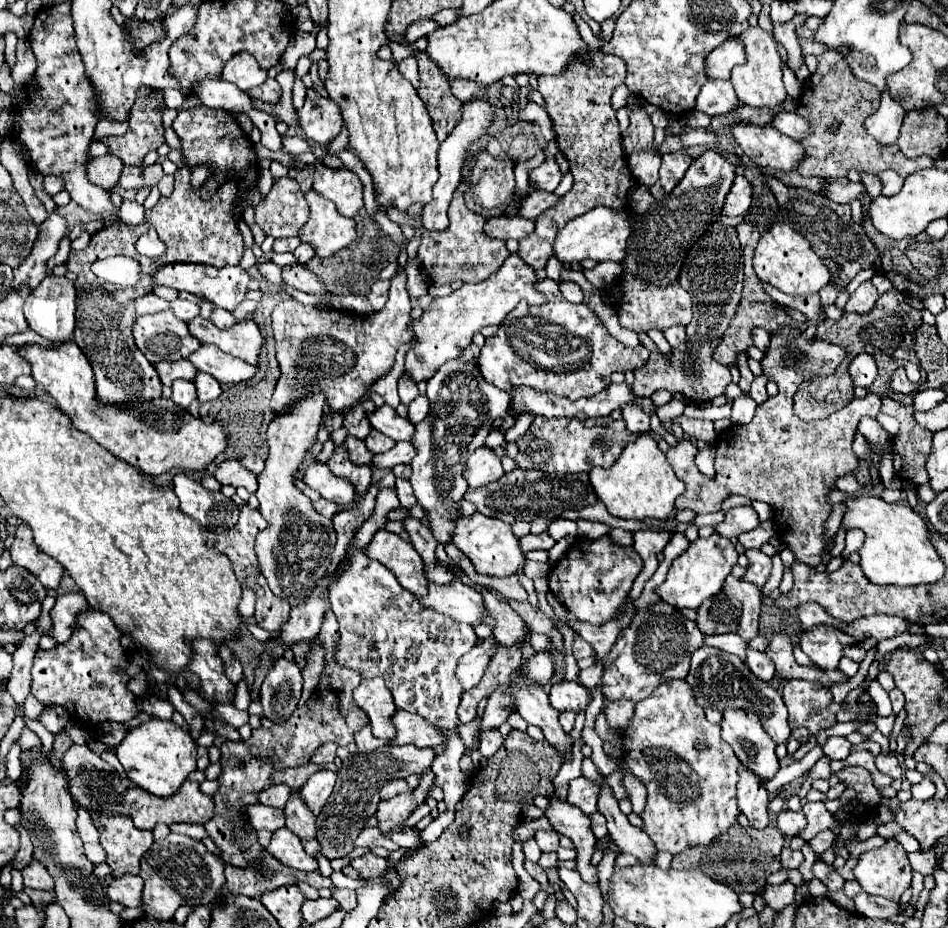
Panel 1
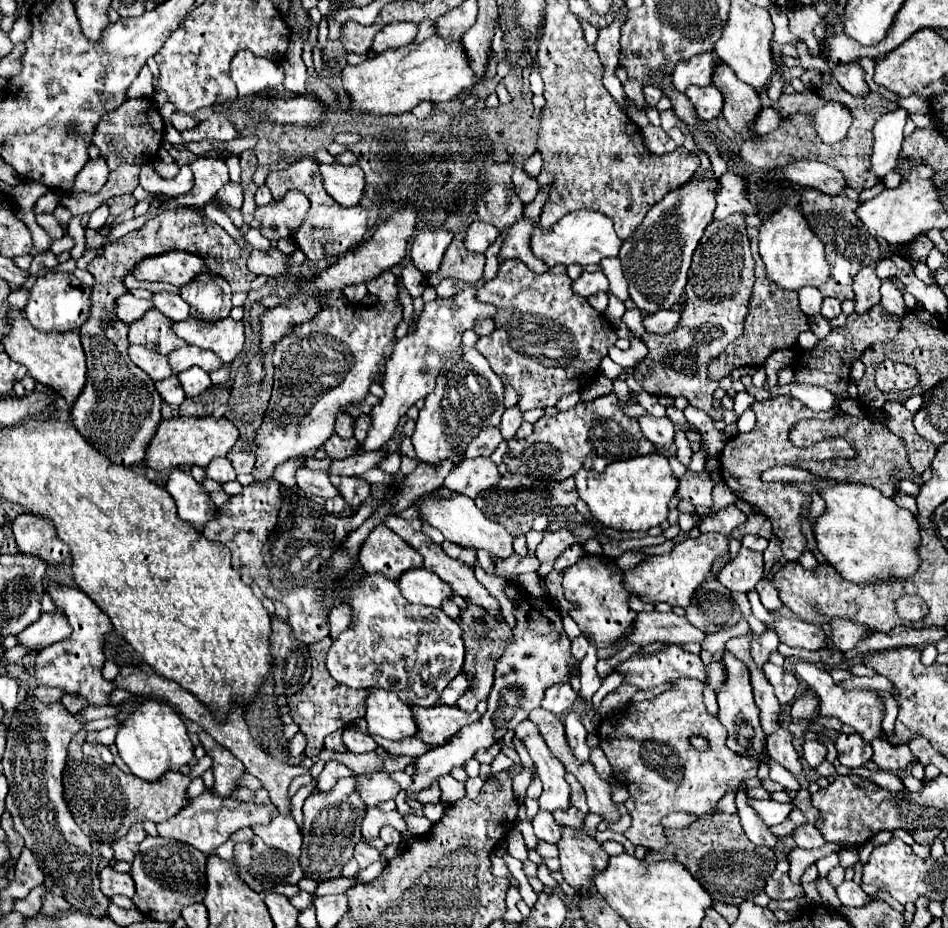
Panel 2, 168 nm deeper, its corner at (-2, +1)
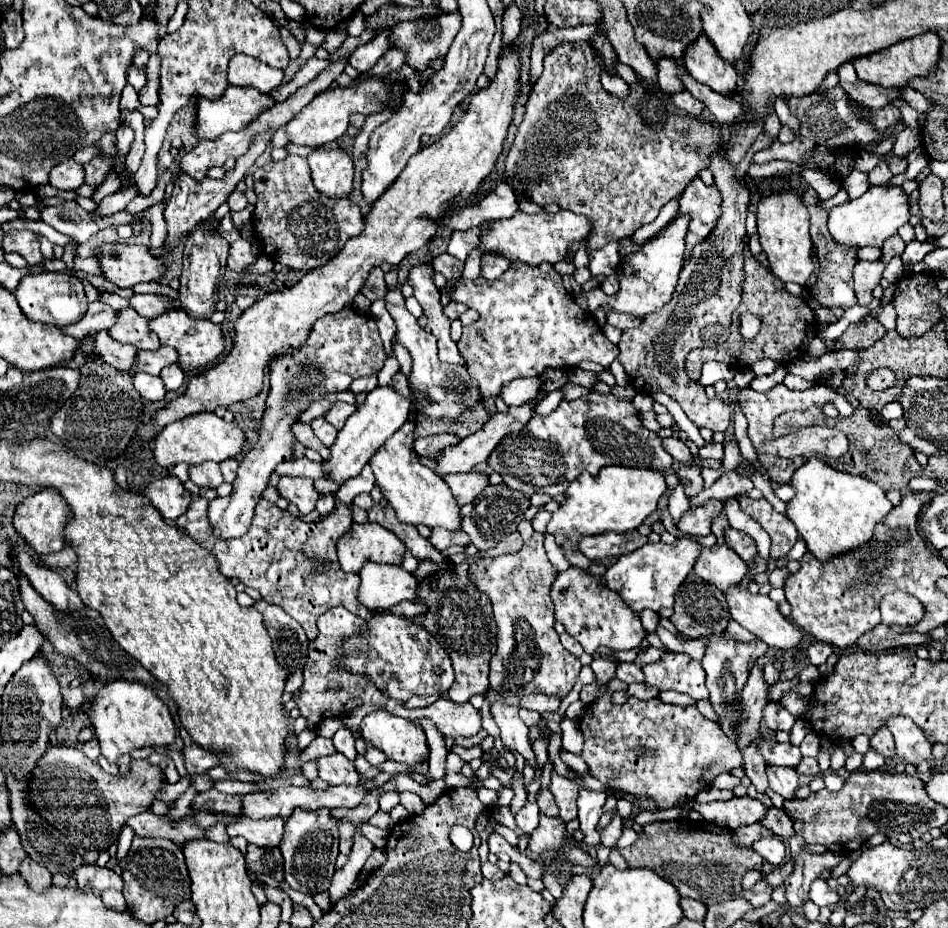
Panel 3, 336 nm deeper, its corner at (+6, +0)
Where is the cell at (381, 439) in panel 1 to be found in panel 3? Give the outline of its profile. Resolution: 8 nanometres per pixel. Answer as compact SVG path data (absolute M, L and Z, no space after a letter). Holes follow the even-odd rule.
M334 403L326 413L324 413L324 419L334 425L338 431L344 427L346 419L356 411L356 405L348 405L348 403Z

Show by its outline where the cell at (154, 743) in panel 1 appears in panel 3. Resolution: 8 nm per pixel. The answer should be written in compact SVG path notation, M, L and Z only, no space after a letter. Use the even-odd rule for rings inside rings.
M132 681L106 683L94 701L90 703L88 717L94 727L94 735L100 741L102 755L110 763L118 763L118 757L140 747L168 745L176 737L176 727L166 703L154 693L152 687Z

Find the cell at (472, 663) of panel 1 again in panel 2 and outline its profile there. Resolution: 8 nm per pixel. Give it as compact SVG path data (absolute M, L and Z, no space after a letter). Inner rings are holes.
M460 672L450 684L448 688L442 692L440 696L440 704L448 704L448 706L454 706L456 700L468 690L468 676L464 676L464 672Z

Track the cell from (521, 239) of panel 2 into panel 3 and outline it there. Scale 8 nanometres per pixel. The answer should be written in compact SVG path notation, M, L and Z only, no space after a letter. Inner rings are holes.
M486 253L486 255L482 257L482 271L480 271L480 275L482 275L484 279L488 279L488 281L494 281L494 279L498 279L508 267L510 267L510 261L508 261L506 257Z

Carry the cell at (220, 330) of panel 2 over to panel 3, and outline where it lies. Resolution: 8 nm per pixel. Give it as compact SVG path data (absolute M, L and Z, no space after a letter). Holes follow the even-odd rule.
M172 309L168 313L162 313L160 317L150 319L148 325L158 335L160 345L168 345L178 351L178 357L180 357L178 365L184 371L190 371L196 367L206 367L210 361L214 361L224 351L224 337L222 337L220 325L212 323L210 319L192 319L182 309Z

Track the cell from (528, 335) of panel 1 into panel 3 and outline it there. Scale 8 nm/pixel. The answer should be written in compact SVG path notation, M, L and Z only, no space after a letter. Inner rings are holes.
M514 261L510 269L496 281L488 281L484 277L476 277L476 279L460 277L456 279L448 295L452 301L464 303L480 313L478 321L464 327L462 339L458 341L458 349L460 349L460 355L468 361L470 377L478 381L482 399L500 395L502 385L512 379L538 377L546 367L570 371L576 367L578 361L586 359L608 369L612 361L618 357L618 347L606 339L594 315L580 309L576 299L564 289L562 277L548 263L534 267L534 265L524 265L522 261Z

